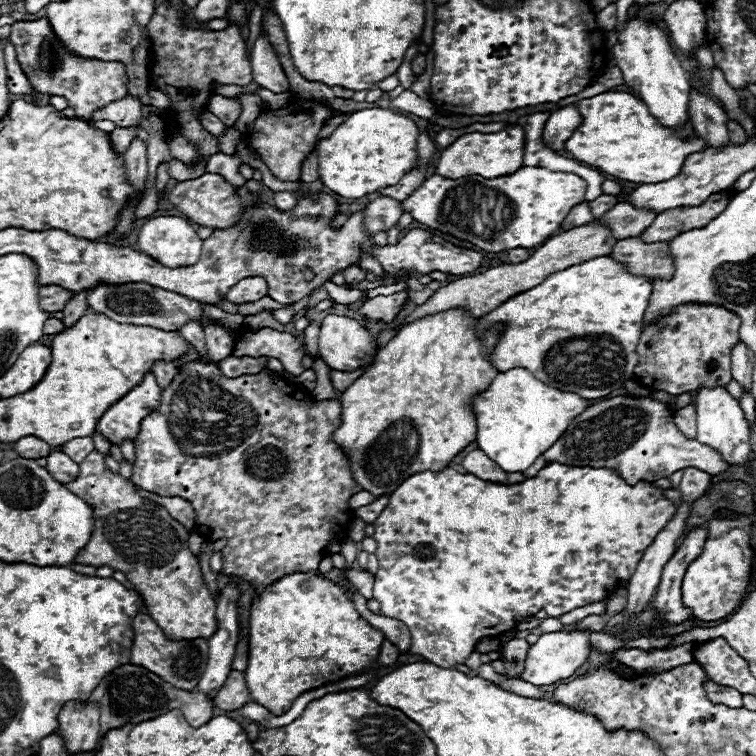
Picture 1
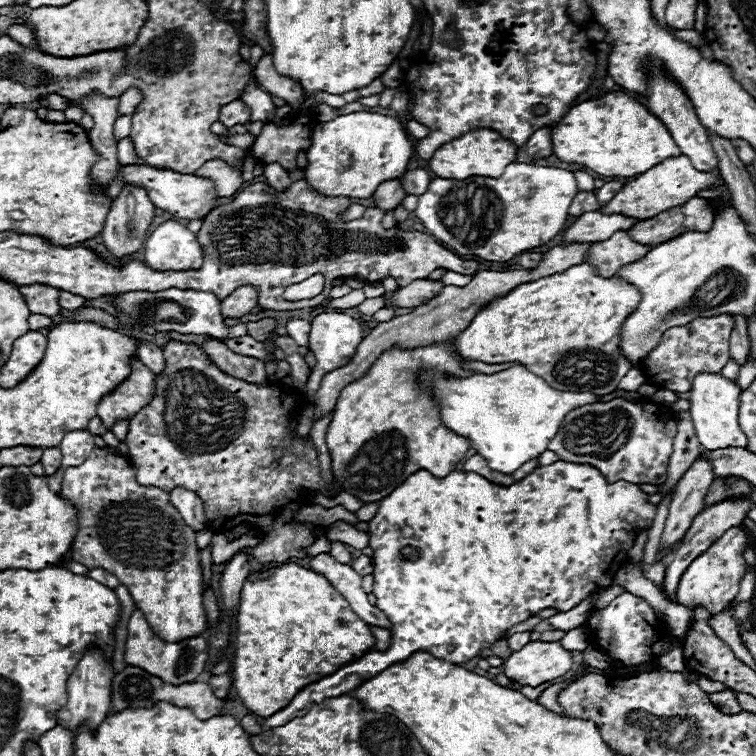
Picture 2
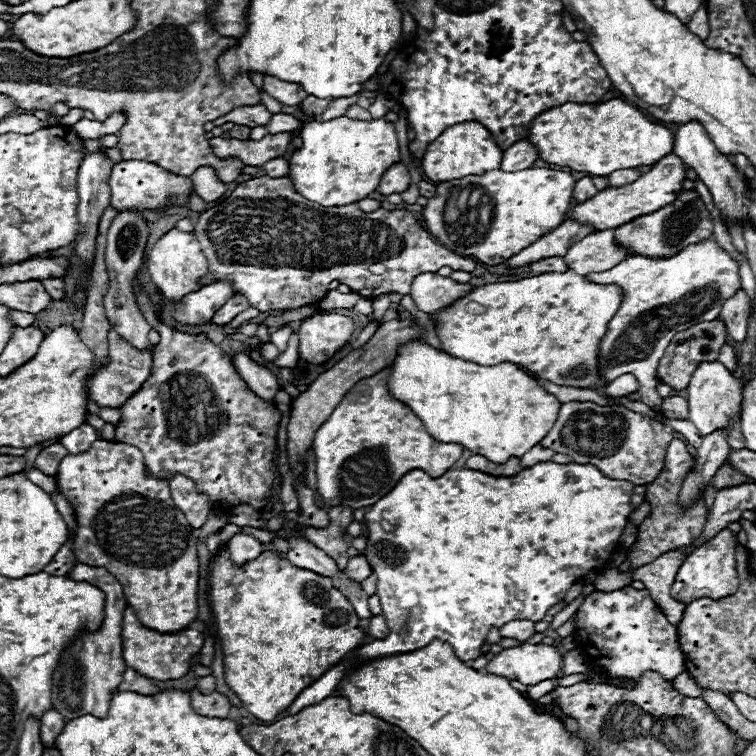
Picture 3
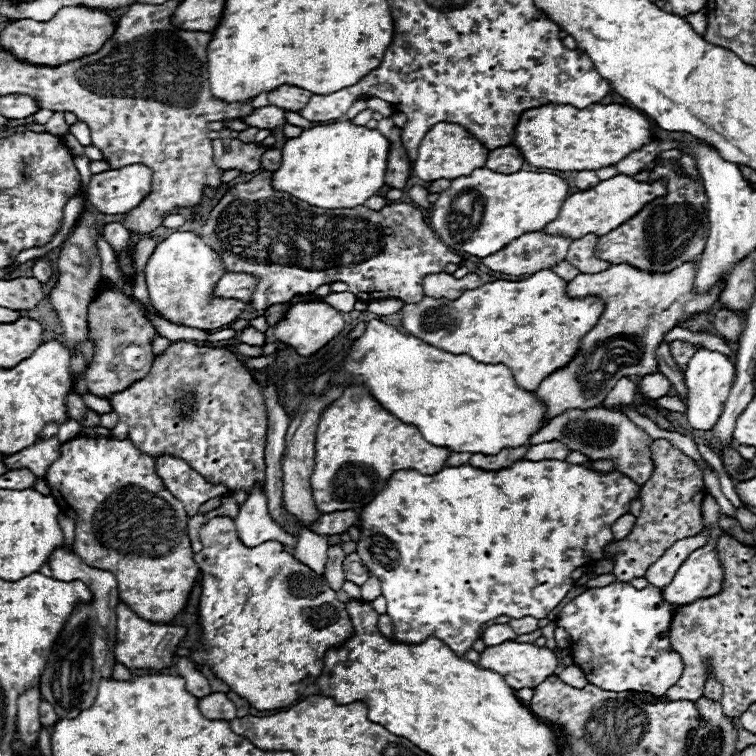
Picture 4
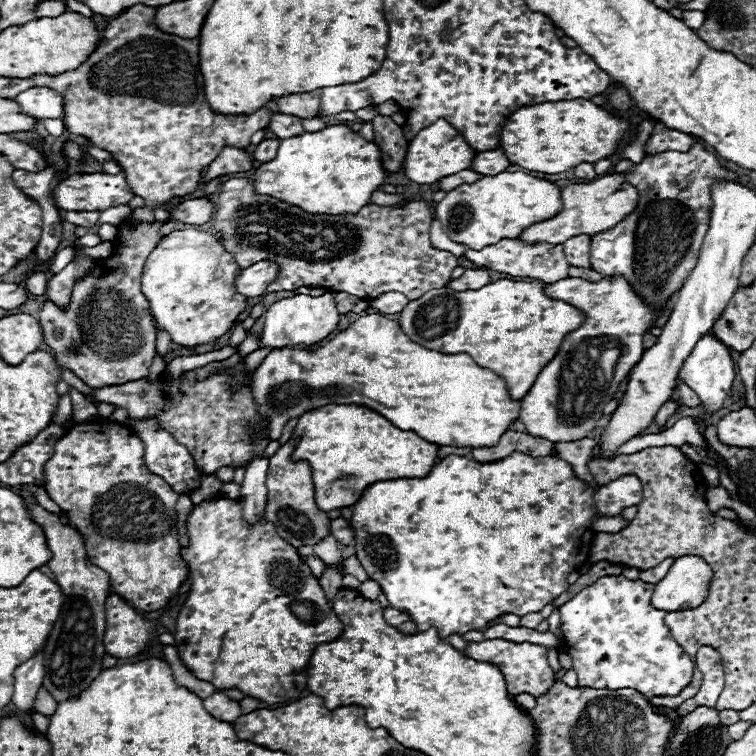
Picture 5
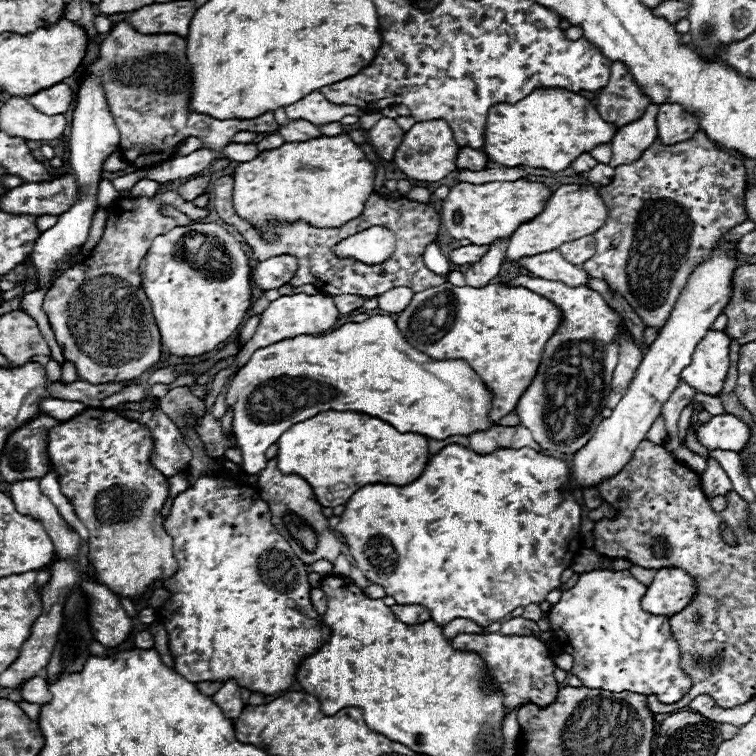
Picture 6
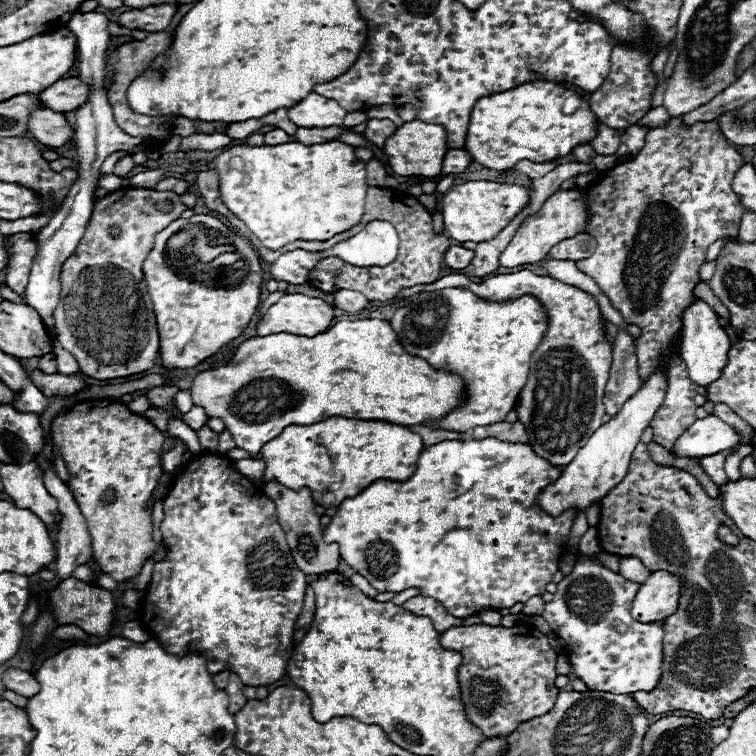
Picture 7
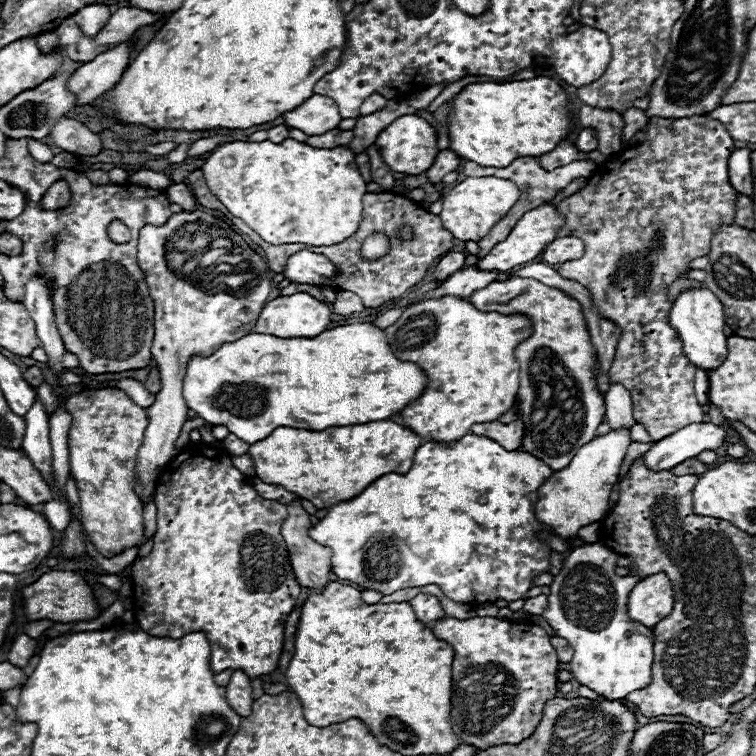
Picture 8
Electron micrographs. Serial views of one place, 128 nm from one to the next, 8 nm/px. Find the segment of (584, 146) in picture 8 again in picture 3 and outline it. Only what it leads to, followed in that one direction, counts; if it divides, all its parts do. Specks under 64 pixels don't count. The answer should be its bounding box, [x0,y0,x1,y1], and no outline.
[574,176,598,202]

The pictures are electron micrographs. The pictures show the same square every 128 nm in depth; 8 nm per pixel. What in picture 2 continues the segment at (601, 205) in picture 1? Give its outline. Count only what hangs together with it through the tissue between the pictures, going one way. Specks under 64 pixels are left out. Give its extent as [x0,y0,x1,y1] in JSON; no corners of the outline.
[596,180,622,204]

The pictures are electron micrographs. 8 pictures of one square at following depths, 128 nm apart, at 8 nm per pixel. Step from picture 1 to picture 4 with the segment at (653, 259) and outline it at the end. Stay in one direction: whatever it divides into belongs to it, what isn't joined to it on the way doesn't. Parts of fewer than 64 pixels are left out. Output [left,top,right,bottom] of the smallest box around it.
[566,234,610,274]

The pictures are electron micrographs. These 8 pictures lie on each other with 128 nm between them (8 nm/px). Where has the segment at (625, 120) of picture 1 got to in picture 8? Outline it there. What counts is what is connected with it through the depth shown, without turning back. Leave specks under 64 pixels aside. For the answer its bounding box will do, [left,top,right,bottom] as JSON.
[448,76,572,166]

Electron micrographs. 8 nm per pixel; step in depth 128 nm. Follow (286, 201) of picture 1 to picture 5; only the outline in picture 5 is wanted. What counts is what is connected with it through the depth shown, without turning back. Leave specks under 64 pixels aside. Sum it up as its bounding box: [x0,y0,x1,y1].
[254,138,280,162]

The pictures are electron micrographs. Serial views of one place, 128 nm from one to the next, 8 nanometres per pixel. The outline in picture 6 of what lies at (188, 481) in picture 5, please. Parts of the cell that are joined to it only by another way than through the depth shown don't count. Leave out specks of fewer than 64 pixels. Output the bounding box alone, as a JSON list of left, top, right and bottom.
[122,410,192,476]

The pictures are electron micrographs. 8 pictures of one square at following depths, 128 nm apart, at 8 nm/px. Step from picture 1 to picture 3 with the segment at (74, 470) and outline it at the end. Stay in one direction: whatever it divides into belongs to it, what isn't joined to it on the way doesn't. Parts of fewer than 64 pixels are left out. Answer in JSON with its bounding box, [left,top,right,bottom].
[34,442,66,476]

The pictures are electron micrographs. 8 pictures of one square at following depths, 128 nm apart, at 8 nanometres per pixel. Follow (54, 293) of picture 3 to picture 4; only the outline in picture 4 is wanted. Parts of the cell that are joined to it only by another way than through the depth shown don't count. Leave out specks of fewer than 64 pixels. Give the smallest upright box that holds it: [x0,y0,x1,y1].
[34,258,52,282]

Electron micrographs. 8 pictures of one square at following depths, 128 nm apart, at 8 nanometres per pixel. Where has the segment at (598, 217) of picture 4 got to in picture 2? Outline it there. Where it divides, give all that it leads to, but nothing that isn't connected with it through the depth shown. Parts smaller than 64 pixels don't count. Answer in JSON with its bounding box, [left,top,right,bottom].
[598,156,718,220]

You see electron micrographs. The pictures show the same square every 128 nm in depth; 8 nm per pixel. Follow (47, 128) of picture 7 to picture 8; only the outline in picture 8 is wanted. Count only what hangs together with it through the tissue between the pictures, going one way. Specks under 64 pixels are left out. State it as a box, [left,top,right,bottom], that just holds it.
[50,116,104,156]

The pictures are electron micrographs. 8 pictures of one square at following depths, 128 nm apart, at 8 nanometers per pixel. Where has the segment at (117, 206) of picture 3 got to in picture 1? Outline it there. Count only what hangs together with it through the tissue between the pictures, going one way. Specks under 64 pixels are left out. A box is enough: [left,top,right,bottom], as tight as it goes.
[164,174,242,228]

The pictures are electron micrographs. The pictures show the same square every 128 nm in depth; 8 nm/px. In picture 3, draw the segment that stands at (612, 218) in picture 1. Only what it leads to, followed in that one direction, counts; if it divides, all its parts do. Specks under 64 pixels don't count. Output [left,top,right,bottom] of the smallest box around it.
[504,220,596,268]

